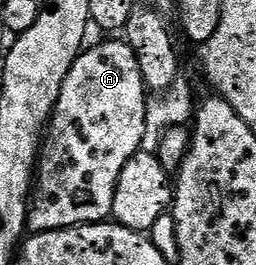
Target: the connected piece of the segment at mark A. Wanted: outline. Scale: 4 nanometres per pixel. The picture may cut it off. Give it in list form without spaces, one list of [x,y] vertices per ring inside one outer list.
[[[114,37],[111,43],[98,43],[95,47],[87,46],[72,65],[64,85],[60,89],[60,97],[54,106],[54,114],[50,116],[44,138],[40,144],[40,154],[36,160],[36,178],[32,184],[32,206],[27,210],[26,222],[31,232],[59,231],[65,227],[80,227],[84,223],[105,223],[114,214],[112,201],[116,197],[116,181],[120,181],[120,173],[124,165],[139,151],[142,138],[146,132],[146,108],[148,92],[140,77],[140,65],[136,65],[136,53],[121,38]]]

